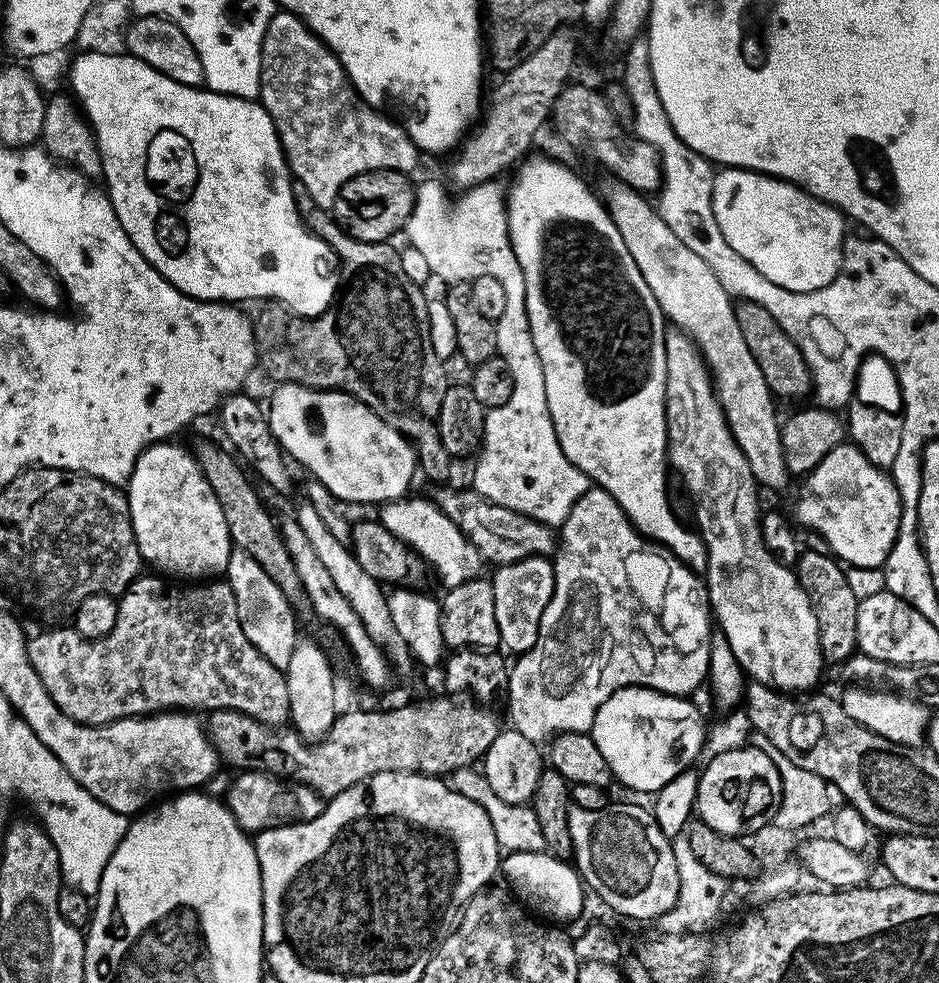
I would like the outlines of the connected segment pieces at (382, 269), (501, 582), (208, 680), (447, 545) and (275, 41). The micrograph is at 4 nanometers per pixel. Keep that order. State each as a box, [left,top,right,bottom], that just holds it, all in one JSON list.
[[254,260,434,454],[491,556,556,654],[28,574,290,726],[378,499,482,589],[259,10,422,210]]

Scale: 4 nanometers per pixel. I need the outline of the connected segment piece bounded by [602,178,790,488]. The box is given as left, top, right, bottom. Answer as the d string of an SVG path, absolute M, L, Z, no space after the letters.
M615 178L609 181L608 189L602 192L602 196L614 226L618 226L618 234L622 234L622 242L626 242L630 258L638 262L638 270L642 270L642 278L646 278L646 286L650 286L665 317L687 333L710 365L720 407L728 419L728 428L742 450L753 477L768 488L786 487L790 473L784 467L784 451L780 445L781 425L778 420L776 424L770 409L760 409L762 381L758 362L754 362L754 354L750 354L742 338L742 330L738 330L733 297L729 296L722 282L718 282L707 262L690 250L678 234L670 230L670 226L666 226L659 211L653 205L651 208L640 192Z

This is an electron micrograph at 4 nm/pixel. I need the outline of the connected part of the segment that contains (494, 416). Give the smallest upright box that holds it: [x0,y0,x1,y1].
[406,181,590,526]

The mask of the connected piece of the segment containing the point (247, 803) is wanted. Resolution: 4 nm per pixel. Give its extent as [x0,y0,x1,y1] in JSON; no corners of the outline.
[226,772,325,834]

